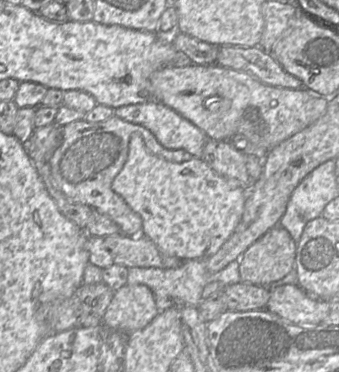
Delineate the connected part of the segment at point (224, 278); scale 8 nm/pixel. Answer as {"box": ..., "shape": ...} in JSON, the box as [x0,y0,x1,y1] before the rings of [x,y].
{"box":[127,259,241,311],"shape":[[[190,259],[183,261],[177,268],[130,267],[128,268],[127,283],[130,285],[143,284],[148,286],[156,299],[160,311],[172,306],[198,307],[204,287],[210,282],[221,283],[221,289],[241,281],[239,273],[239,259],[229,263],[224,269],[216,273],[206,270],[207,259]]]}

